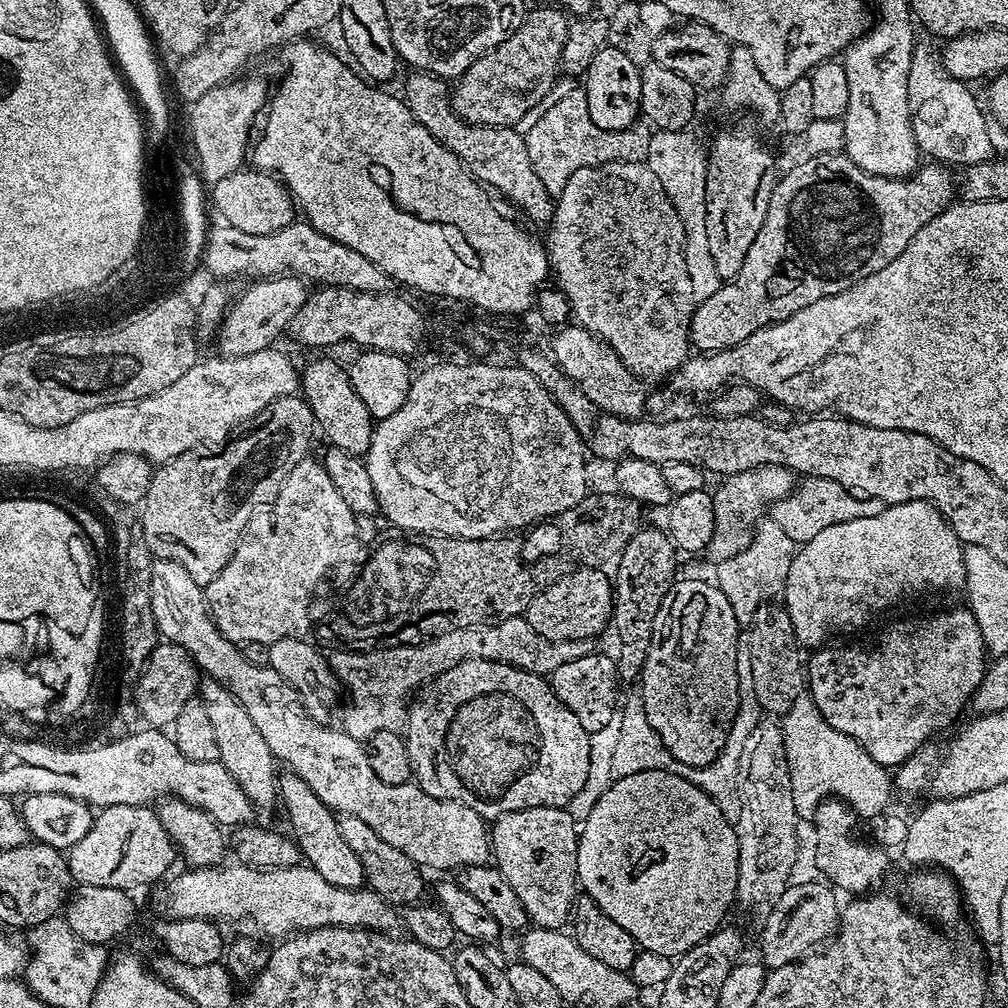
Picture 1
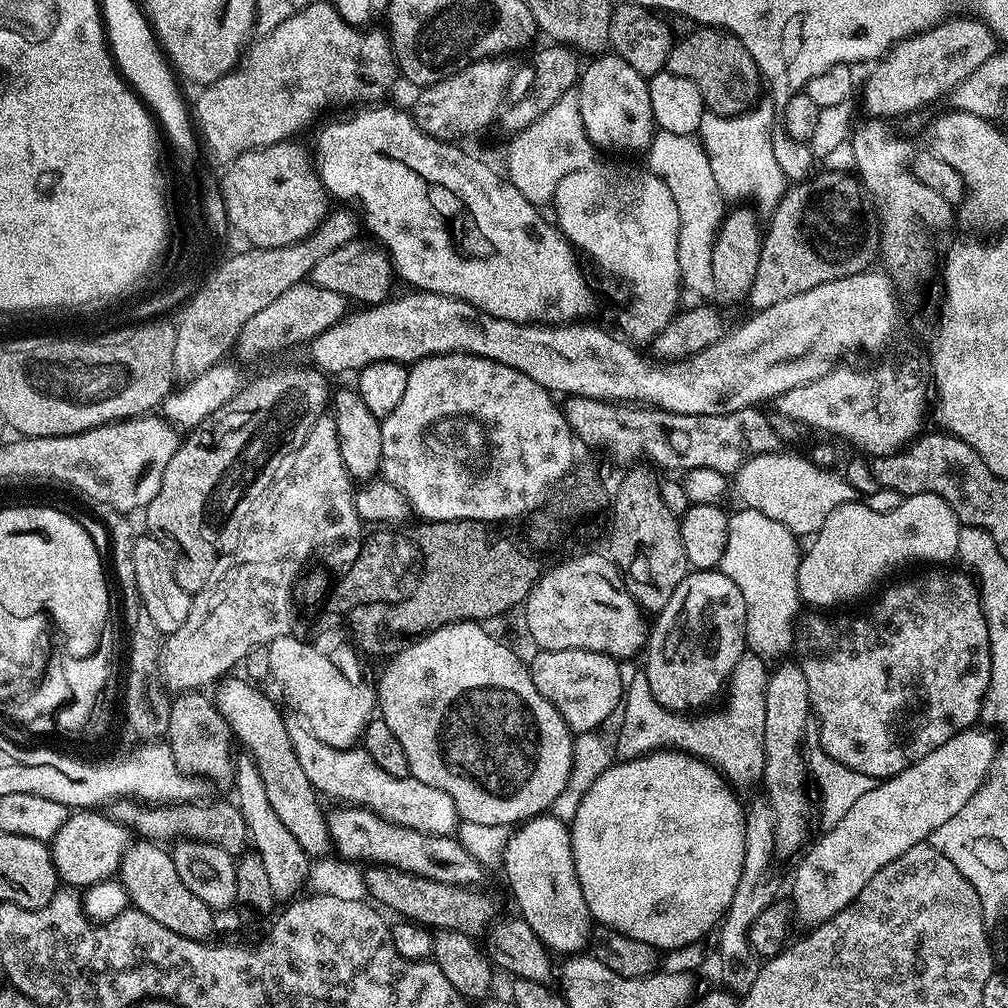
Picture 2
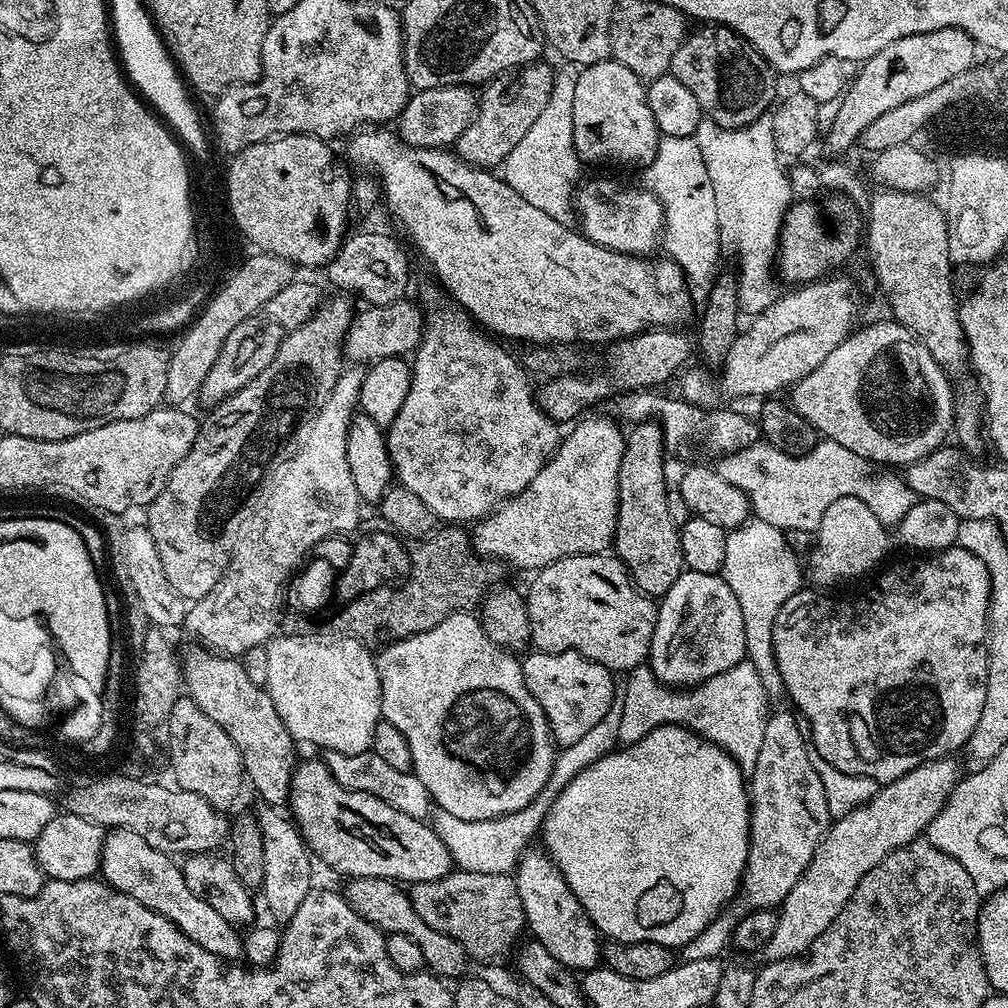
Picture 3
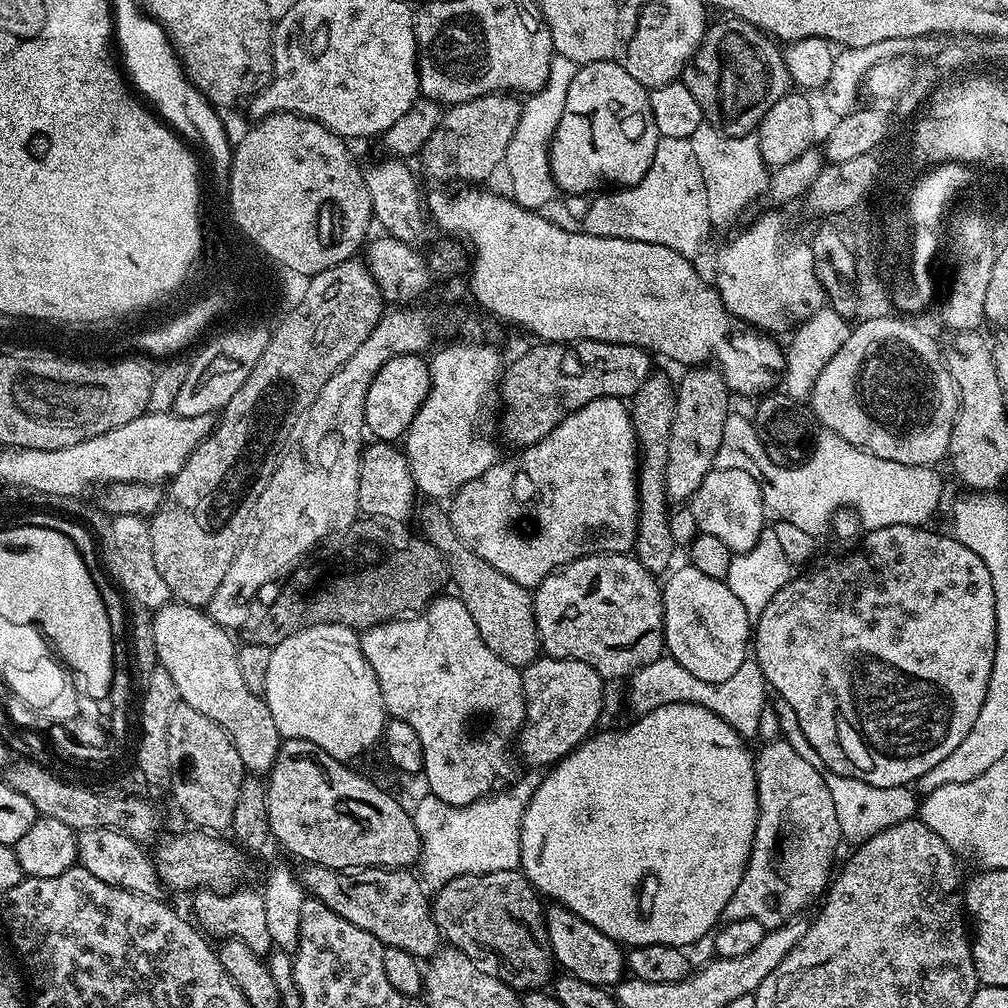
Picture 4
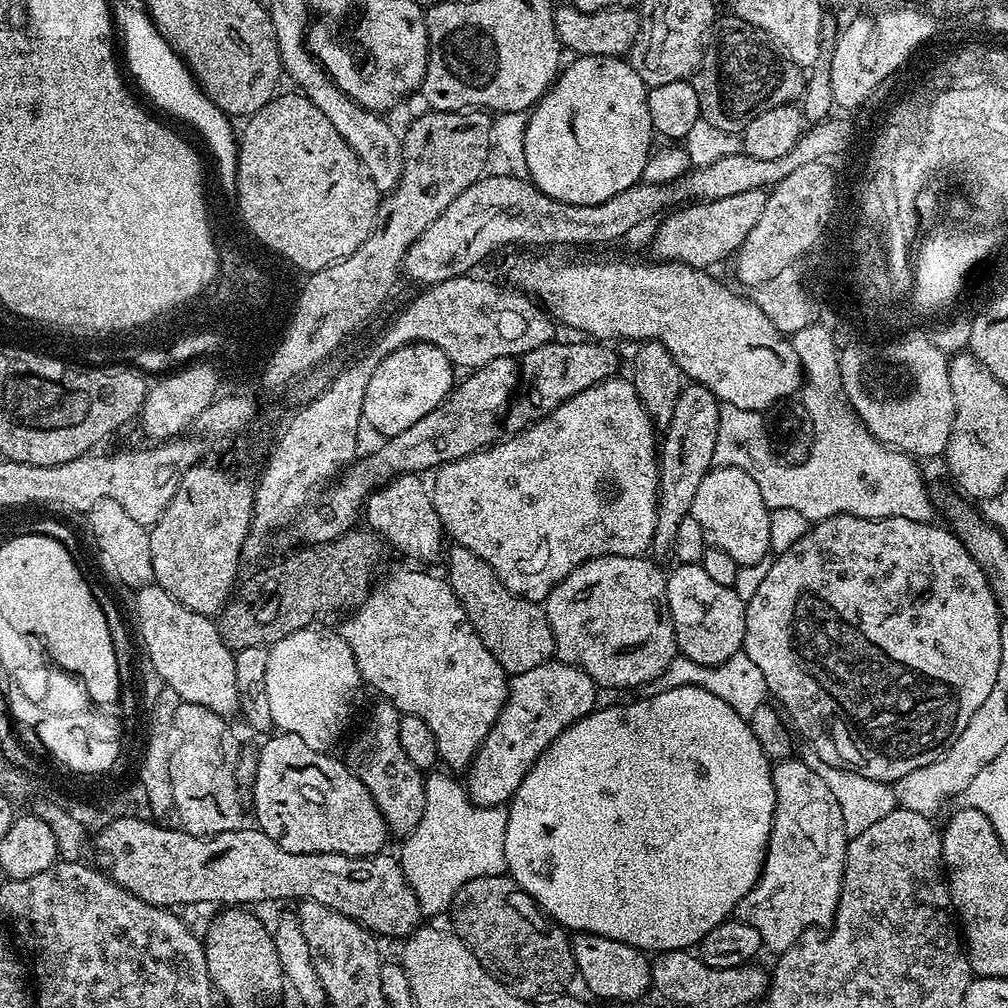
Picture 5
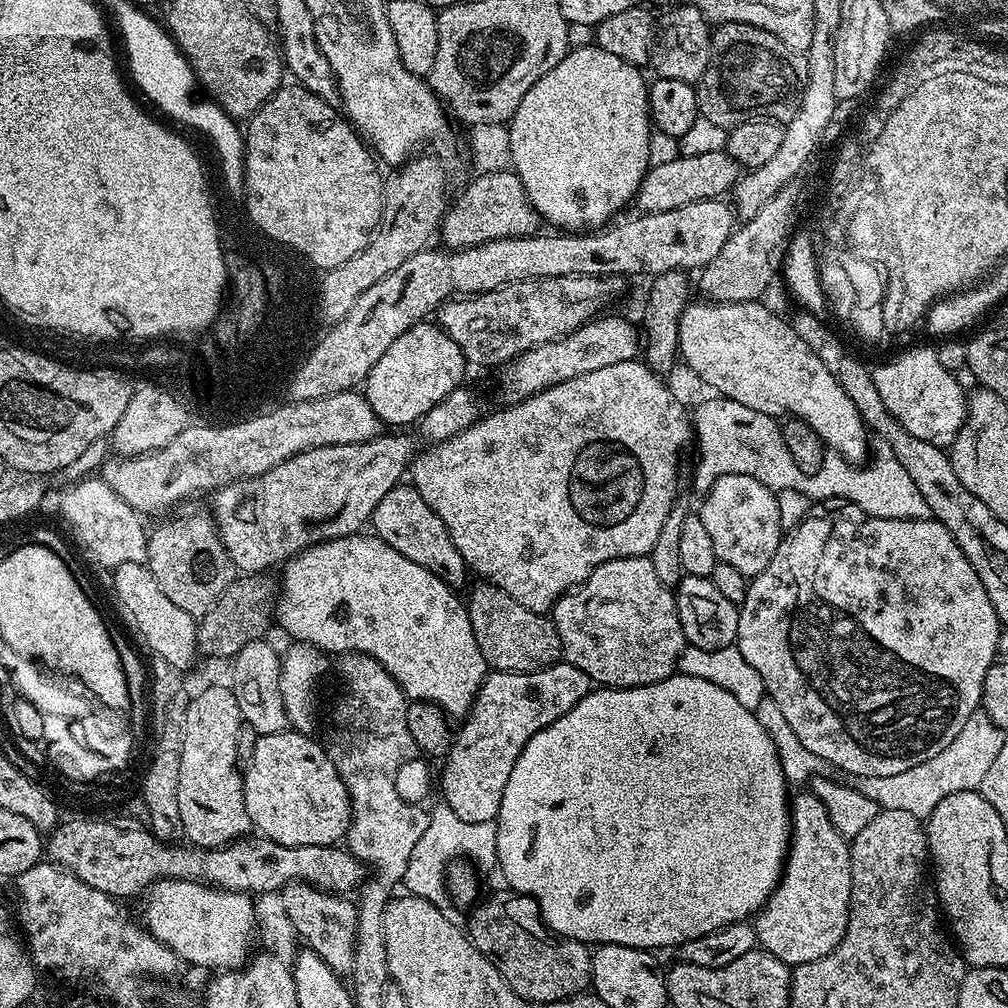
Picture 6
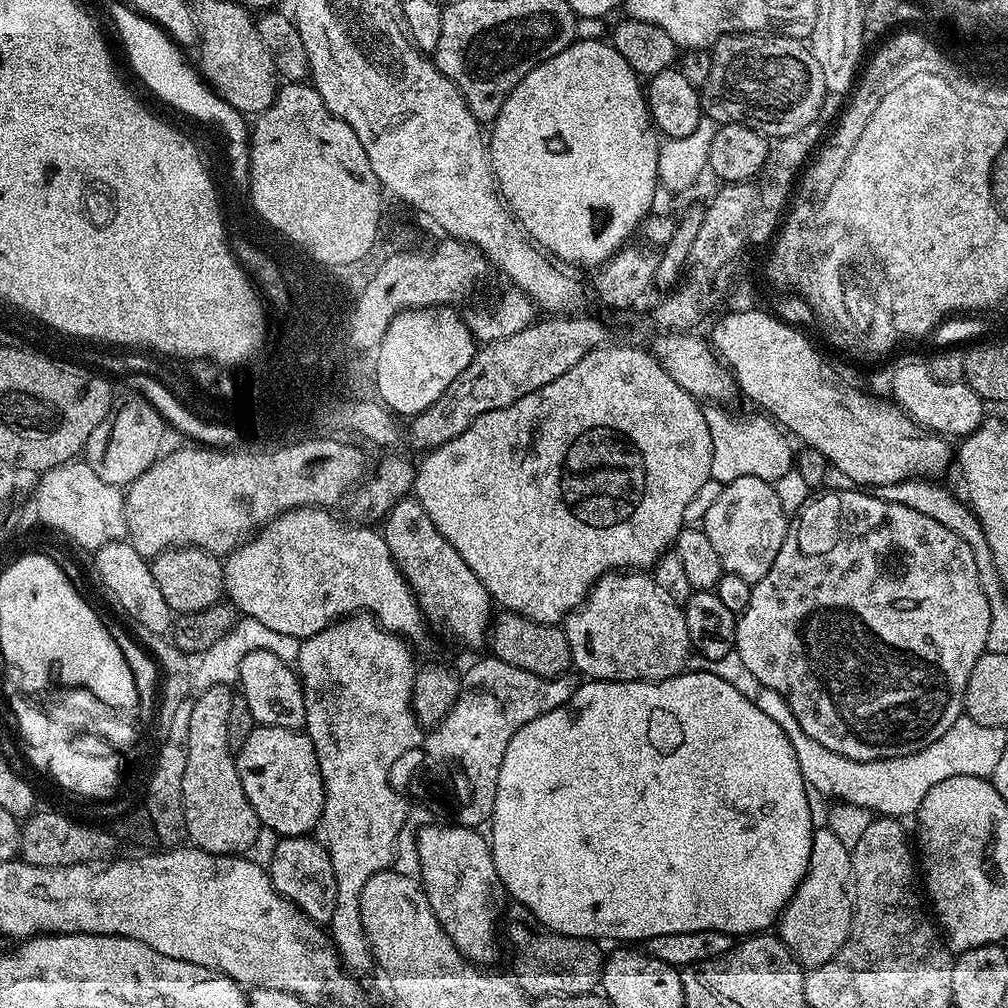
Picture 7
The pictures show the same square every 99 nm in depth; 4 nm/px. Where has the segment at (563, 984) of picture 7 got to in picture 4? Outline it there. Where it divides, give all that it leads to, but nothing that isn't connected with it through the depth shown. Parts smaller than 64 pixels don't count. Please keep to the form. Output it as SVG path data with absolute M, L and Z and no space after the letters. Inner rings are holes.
M498 870L466 874L446 882L441 888L435 889L430 907L436 929L451 947L460 949L471 960L483 966L491 976L497 976L503 984L523 994L529 990L547 989L554 976L552 947L548 941L548 926L544 922L545 909L540 908L540 903L541 897L523 871Z

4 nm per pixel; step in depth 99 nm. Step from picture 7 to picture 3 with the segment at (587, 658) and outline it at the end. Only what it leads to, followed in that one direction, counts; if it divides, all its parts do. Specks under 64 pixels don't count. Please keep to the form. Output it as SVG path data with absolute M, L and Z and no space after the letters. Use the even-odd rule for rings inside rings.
M597 554L594 556L567 556L561 560L554 561L553 564L547 564L545 568L539 569L535 573L532 585L526 591L528 602L528 613L530 614L530 630L532 631L532 644L541 652L577 652L602 666L606 666L614 674L628 674L633 668L643 665L649 659L652 650L652 639L656 629L657 605L653 597L644 595L639 588L632 582L631 576L628 575L628 569L624 563L612 554Z

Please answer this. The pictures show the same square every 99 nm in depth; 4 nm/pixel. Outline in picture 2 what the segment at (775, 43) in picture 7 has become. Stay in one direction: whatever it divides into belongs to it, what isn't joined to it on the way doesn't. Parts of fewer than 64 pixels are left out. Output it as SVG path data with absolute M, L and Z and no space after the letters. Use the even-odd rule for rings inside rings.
M711 26L693 27L689 36L675 41L668 55L667 71L678 74L682 78L690 78L704 99L707 111L722 116L736 116L746 112L757 101L762 77L750 50L742 46L742 42L732 32Z

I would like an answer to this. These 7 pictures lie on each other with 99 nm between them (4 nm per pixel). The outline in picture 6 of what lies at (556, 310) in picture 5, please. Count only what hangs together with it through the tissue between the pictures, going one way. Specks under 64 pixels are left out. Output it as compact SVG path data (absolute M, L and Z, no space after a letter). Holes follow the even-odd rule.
M703 302L704 304L689 303L684 309L684 313L680 315L680 347L679 355L688 363L688 368L701 380L704 384L709 384L713 388L713 393L726 396L730 400L742 402L742 406L750 406L750 410L758 410L762 414L772 416L776 412L788 412L789 417L805 420L807 424L820 436L825 445L835 455L841 456L850 464L857 466L863 465L869 459L870 448L868 452L868 438L870 439L870 431L864 424L864 419L858 414L858 410L854 410L854 402L850 402L850 394L846 394L846 390L842 390L842 386L836 380L836 376L822 362L822 358L818 358L818 354L814 350L810 350L810 346L806 342L802 342L802 338L798 338L798 334L794 334L791 323L787 319L783 320L780 316L775 316L768 308L763 308L763 303L749 302L747 304L717 304L715 302Z

